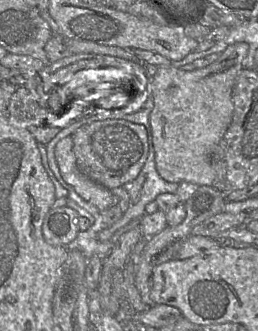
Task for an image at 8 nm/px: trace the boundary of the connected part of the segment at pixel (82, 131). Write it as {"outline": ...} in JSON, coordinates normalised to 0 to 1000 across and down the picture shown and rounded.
{"outline":[[[492,363],[364,366],[302,387],[275,414],[306,514],[345,541],[422,574],[523,544],[578,462],[562,381]]]}

